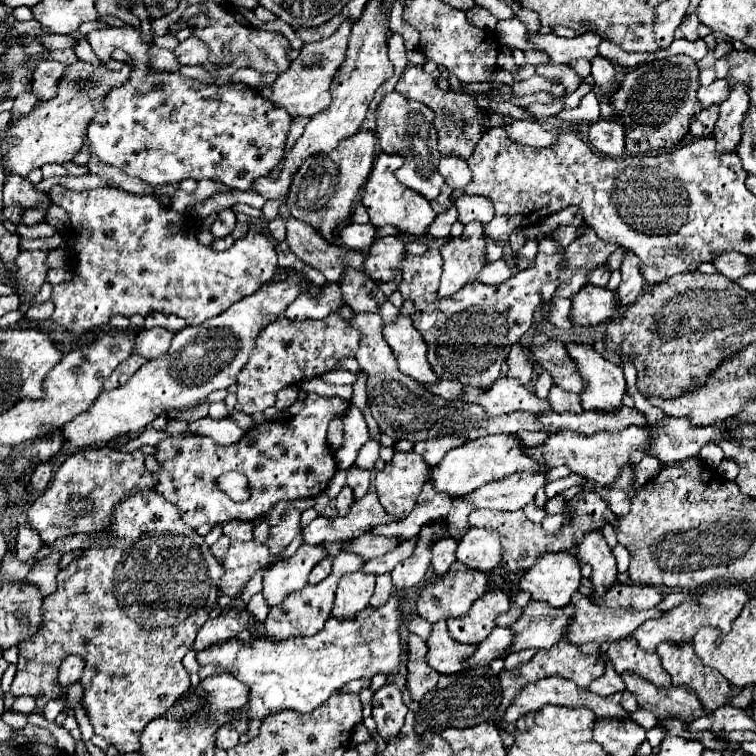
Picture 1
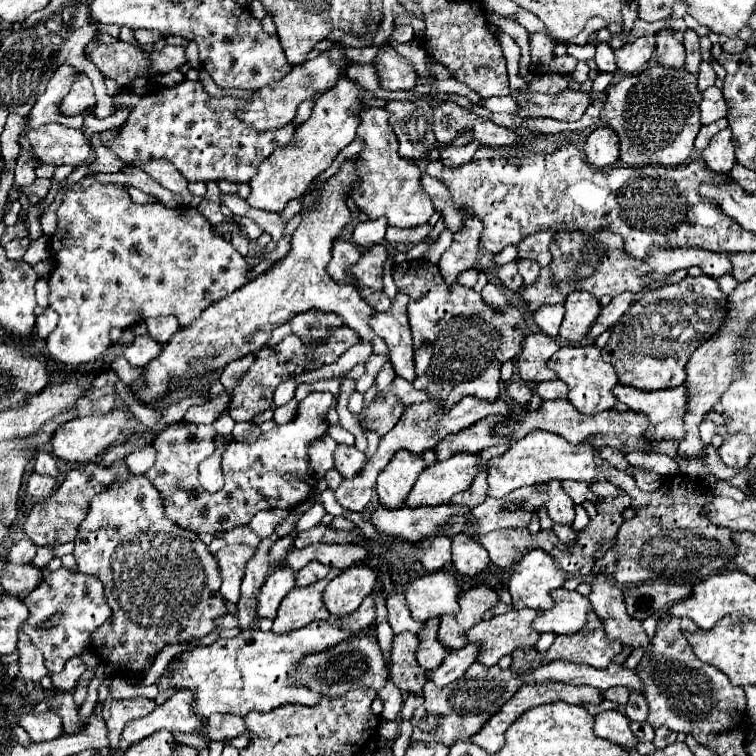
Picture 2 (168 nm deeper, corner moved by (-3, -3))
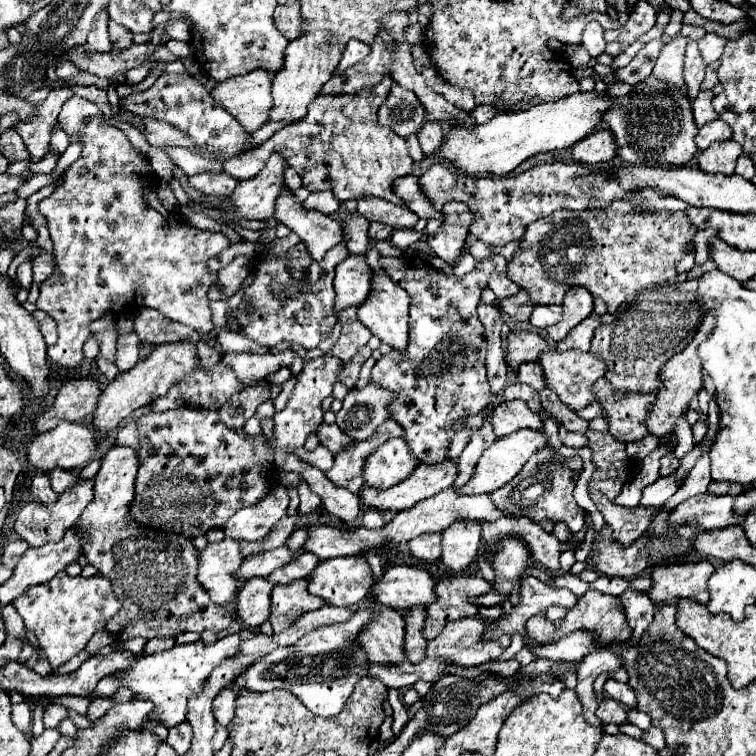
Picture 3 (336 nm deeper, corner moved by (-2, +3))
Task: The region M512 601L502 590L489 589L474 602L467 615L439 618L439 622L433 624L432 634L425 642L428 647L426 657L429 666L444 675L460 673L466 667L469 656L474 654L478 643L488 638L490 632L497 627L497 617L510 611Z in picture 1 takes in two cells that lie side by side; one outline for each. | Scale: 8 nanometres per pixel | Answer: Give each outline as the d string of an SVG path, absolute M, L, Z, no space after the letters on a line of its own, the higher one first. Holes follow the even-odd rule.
M489 589L467 615L446 619L448 634L458 643L478 646L497 627L497 617L510 611L512 601L502 590Z
M443 617L439 618L439 622L433 624L432 634L425 643L428 647L426 657L429 666L444 675L460 673L477 647L453 640L448 634L447 620Z

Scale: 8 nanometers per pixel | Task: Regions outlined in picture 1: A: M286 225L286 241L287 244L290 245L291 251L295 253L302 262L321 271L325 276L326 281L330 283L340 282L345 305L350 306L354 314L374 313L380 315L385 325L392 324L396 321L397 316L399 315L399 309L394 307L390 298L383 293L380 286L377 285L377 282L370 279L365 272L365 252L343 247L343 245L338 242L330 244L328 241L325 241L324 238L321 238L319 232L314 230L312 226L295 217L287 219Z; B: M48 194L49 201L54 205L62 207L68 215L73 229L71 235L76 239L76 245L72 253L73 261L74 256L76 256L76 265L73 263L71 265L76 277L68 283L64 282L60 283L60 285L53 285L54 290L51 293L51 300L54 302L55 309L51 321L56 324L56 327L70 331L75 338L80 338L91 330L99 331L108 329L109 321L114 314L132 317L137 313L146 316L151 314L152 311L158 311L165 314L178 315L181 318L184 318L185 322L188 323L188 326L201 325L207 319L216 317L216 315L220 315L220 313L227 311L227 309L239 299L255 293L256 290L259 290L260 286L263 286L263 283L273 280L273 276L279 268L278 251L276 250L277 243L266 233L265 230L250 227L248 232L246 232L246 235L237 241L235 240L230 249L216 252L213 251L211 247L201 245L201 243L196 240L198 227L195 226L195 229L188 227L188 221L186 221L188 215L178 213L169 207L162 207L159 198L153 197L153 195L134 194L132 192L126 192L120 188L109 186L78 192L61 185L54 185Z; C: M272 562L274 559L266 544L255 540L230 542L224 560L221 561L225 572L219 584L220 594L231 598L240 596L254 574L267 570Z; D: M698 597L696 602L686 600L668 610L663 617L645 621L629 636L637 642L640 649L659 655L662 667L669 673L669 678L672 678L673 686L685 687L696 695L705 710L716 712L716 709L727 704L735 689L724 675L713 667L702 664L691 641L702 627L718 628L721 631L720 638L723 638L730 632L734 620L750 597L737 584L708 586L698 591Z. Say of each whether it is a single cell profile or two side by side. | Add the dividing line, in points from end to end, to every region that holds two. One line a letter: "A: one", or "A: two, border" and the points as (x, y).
A: two, border (365, 273), (349, 268), (340, 276), (339, 281)
B: one
C: one
D: two, border (690, 643), (662, 642), (655, 649), (657, 653)

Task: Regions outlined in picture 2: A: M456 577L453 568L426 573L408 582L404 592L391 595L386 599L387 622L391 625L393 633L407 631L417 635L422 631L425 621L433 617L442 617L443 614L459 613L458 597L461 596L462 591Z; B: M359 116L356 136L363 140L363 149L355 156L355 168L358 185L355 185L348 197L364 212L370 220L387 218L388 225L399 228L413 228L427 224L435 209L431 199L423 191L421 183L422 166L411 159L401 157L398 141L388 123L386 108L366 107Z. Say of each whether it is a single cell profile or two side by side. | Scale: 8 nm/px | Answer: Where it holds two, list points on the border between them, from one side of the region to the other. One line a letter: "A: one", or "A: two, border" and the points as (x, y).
A: two, border (402, 592), (410, 614), (423, 622)
B: one

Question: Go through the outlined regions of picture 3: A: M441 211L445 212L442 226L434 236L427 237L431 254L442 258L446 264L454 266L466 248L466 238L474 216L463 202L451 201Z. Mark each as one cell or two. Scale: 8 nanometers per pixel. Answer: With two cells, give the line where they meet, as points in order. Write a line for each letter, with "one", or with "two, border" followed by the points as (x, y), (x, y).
A: one

